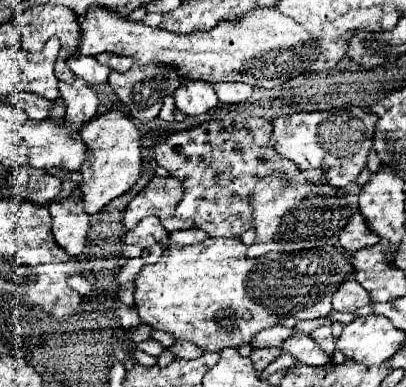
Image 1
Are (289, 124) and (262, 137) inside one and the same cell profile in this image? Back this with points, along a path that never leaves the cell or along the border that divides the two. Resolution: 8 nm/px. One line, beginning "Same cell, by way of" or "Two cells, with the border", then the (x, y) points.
Two cells, with the border (272, 121), (273, 142), (275, 143), (276, 151), (286, 159), (296, 163), (301, 170), (325, 169), (325, 178), (328, 180), (329, 185)

